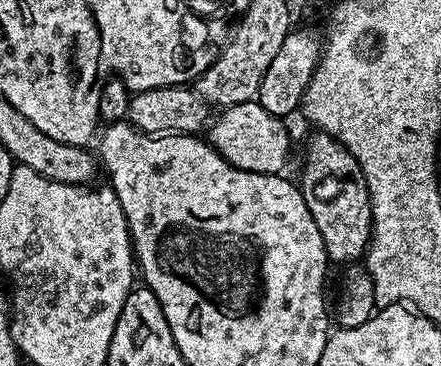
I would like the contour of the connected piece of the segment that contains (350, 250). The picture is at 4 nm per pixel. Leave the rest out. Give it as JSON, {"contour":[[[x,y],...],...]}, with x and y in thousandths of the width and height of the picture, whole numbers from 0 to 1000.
{"contour":[[[728,352],[705,355],[694,380],[694,459],[685,467],[685,536],[735,648],[739,705],[751,721],[810,721],[839,672],[844,571],[830,486],[798,418],[764,374]]]}

